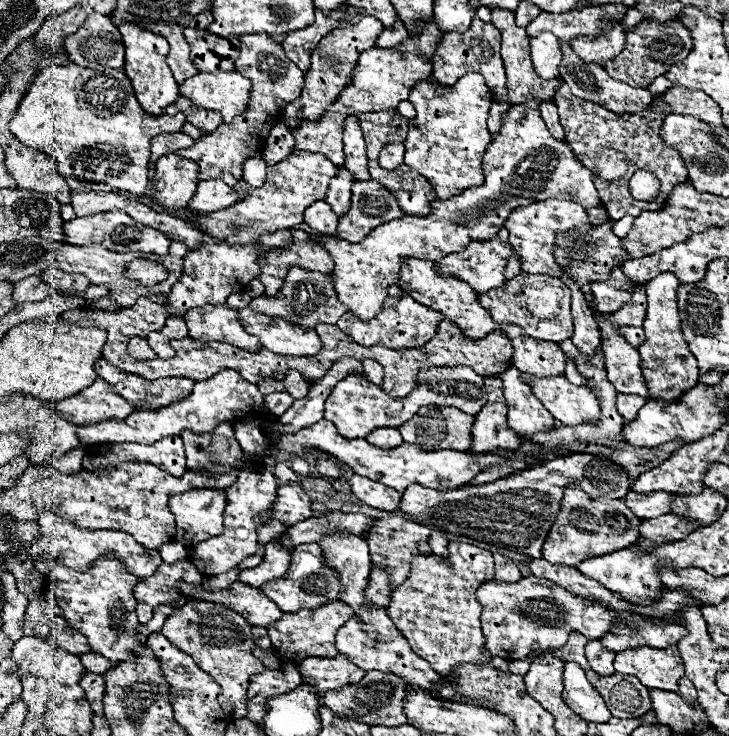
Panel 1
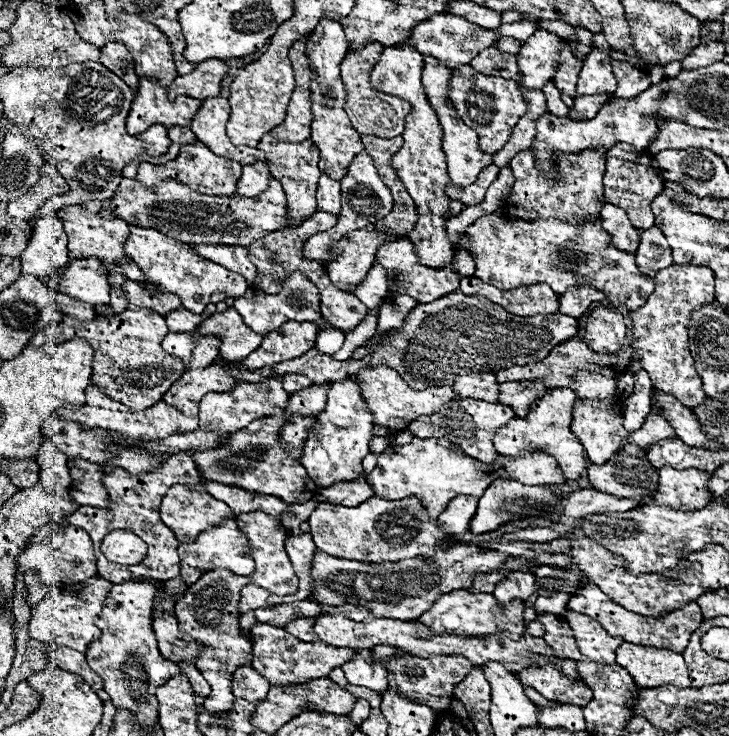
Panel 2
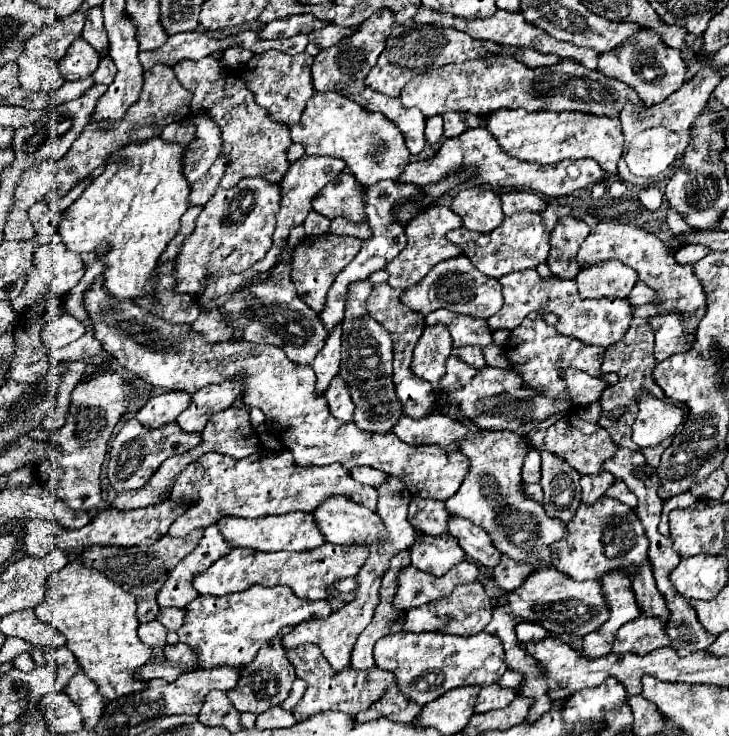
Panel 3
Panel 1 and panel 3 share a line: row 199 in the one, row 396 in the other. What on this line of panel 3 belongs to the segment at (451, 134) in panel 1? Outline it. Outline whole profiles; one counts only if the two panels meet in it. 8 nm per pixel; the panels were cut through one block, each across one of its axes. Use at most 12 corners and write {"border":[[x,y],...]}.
{"border":[[446,394],[440,414],[468,428],[470,460],[452,516],[482,526],[500,554],[554,570],[568,530],[522,490],[528,442],[478,428]]}

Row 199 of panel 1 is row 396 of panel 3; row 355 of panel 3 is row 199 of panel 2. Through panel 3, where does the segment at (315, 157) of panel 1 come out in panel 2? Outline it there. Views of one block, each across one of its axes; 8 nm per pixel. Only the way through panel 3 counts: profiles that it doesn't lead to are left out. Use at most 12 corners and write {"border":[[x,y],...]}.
{"border":[[124,178],[110,212],[186,244],[248,246],[286,224],[262,196],[206,196]]}

